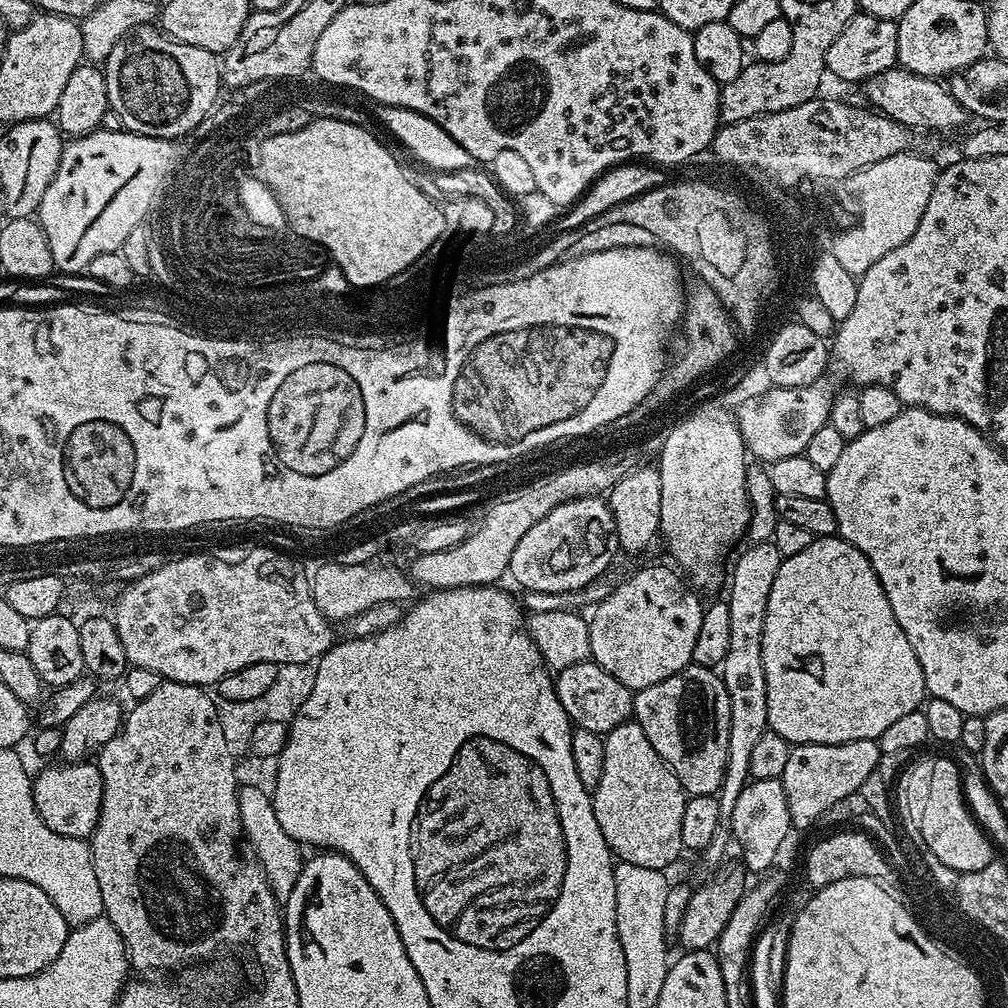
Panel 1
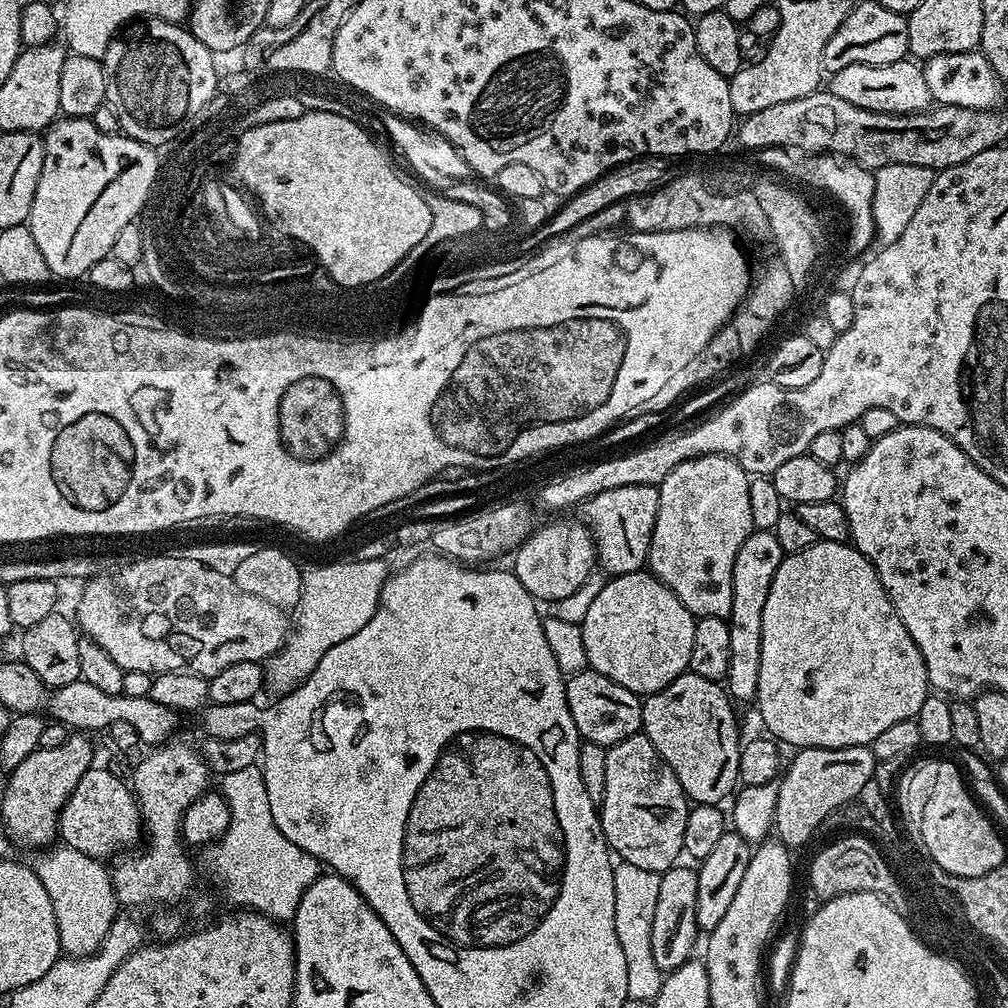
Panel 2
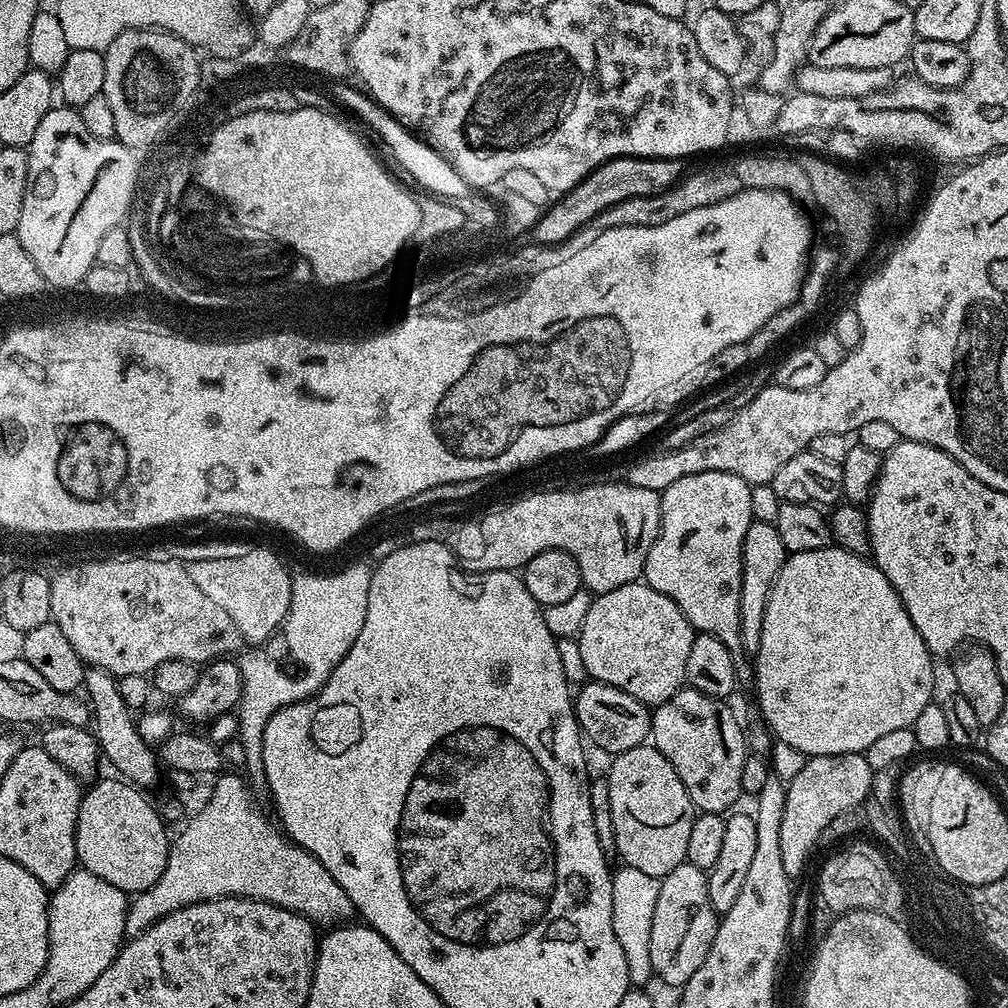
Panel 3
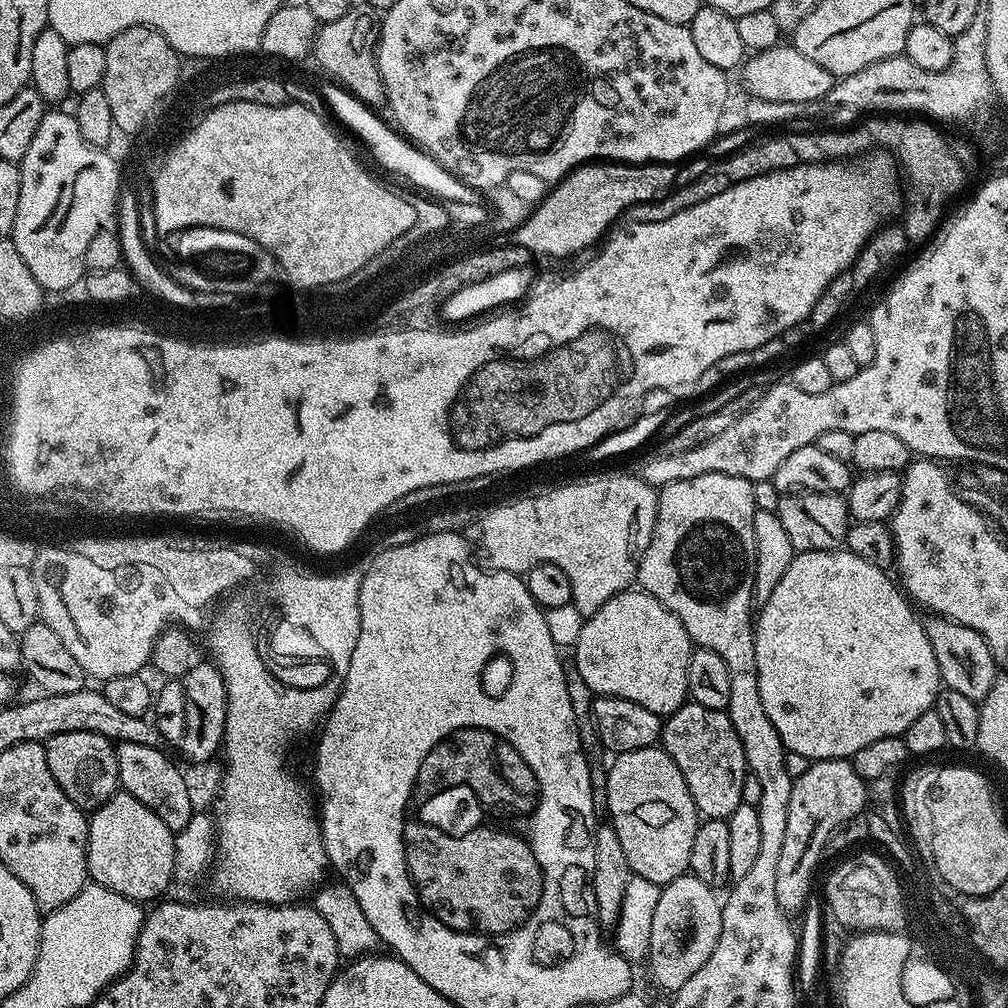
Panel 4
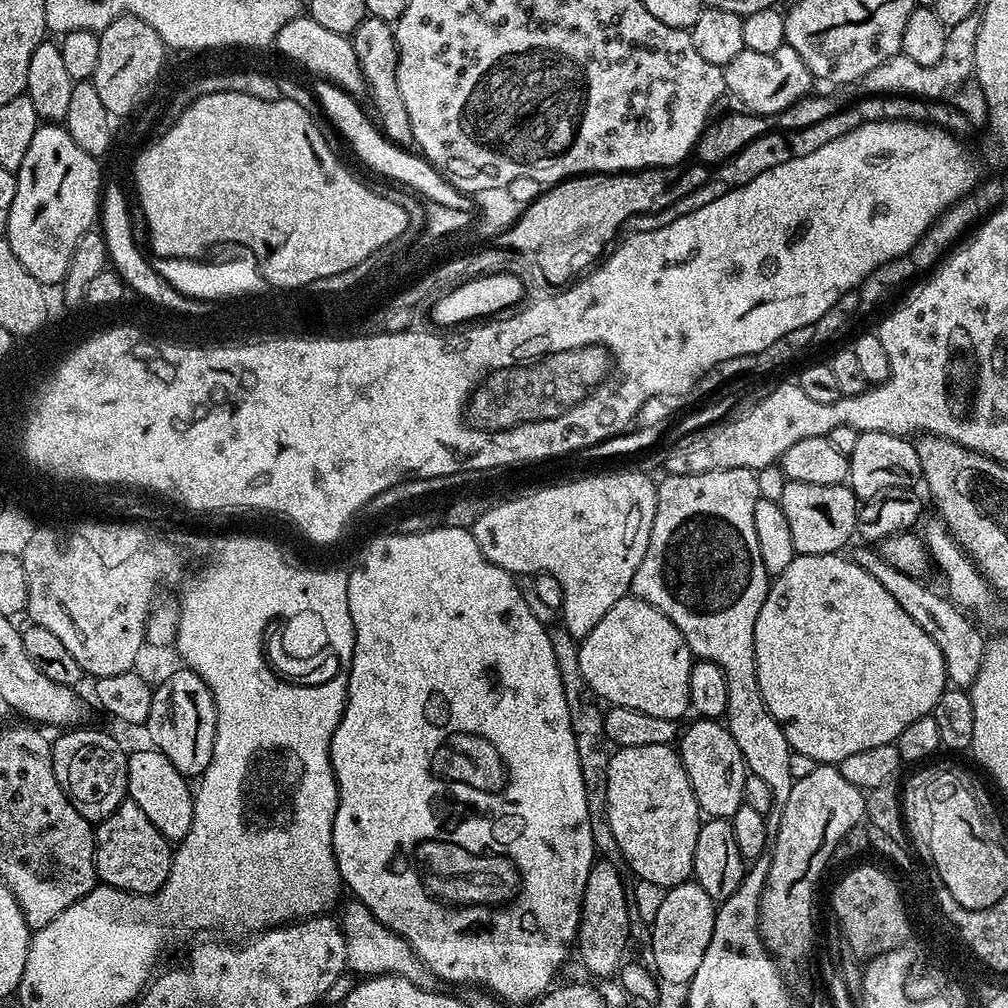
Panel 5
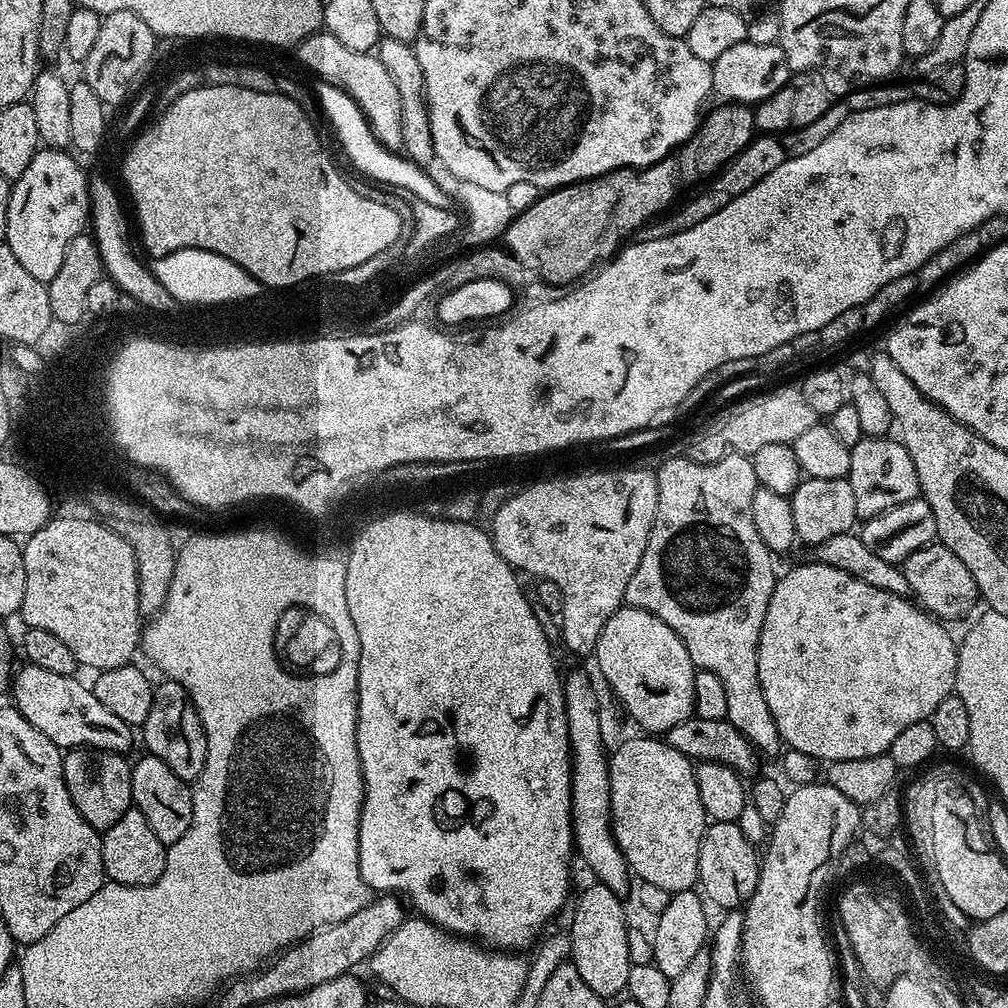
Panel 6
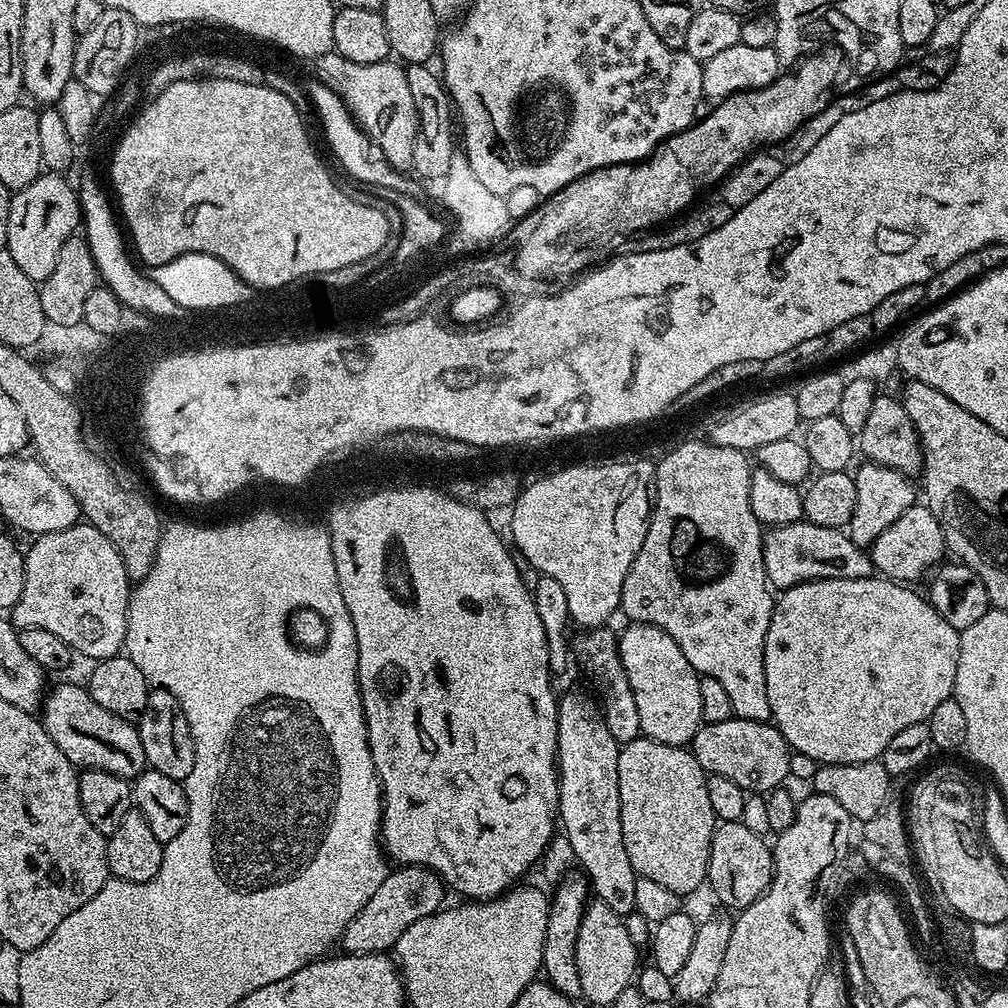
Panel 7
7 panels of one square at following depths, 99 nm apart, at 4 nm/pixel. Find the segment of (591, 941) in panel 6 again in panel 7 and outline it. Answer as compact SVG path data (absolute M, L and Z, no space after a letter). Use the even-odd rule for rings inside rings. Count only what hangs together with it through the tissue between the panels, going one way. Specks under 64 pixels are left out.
M599 902L589 903L584 909L582 926L578 930L578 978L582 978L580 996L592 1004L610 1006L622 990L633 987L638 975L636 944L628 933L625 917L619 916L610 906Z

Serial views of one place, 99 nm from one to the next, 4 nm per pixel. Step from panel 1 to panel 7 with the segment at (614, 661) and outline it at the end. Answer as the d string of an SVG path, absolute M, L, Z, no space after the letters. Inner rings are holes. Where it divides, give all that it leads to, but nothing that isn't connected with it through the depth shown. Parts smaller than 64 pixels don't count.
M629 623L627 627L628 629L624 633L622 631L619 633L618 643L622 666L626 670L626 678L630 682L630 690L634 694L634 706L638 706L641 733L647 739L657 740L670 746L683 748L691 745L697 730L704 723L700 673L694 670L694 666L690 666L690 662L686 662L686 654L682 654L678 642L674 642L674 638L670 638L670 634L649 624Z

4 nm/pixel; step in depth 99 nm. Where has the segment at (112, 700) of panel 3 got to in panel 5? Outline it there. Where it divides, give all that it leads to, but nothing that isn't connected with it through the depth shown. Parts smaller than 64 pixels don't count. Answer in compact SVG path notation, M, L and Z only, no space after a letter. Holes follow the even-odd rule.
M145 746L141 752L133 751L129 755L127 799L134 801L146 813L146 818L150 818L150 822L154 822L154 826L158 826L160 833L169 842L179 842L186 838L186 834L190 834L190 826L194 822L194 802L196 801L194 788L189 777L183 776L174 766L174 762L170 762L170 758L166 758L166 754L157 752L151 746Z

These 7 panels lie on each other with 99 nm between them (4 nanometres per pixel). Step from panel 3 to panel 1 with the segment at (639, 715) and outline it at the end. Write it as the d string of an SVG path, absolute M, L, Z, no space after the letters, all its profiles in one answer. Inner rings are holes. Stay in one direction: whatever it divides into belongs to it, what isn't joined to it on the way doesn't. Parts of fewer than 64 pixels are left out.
M591 659L557 671L554 679L558 702L562 702L569 720L575 727L607 734L618 726L629 723L634 695L632 689L622 686L618 678L606 674L606 670L602 670L602 666L598 666Z

